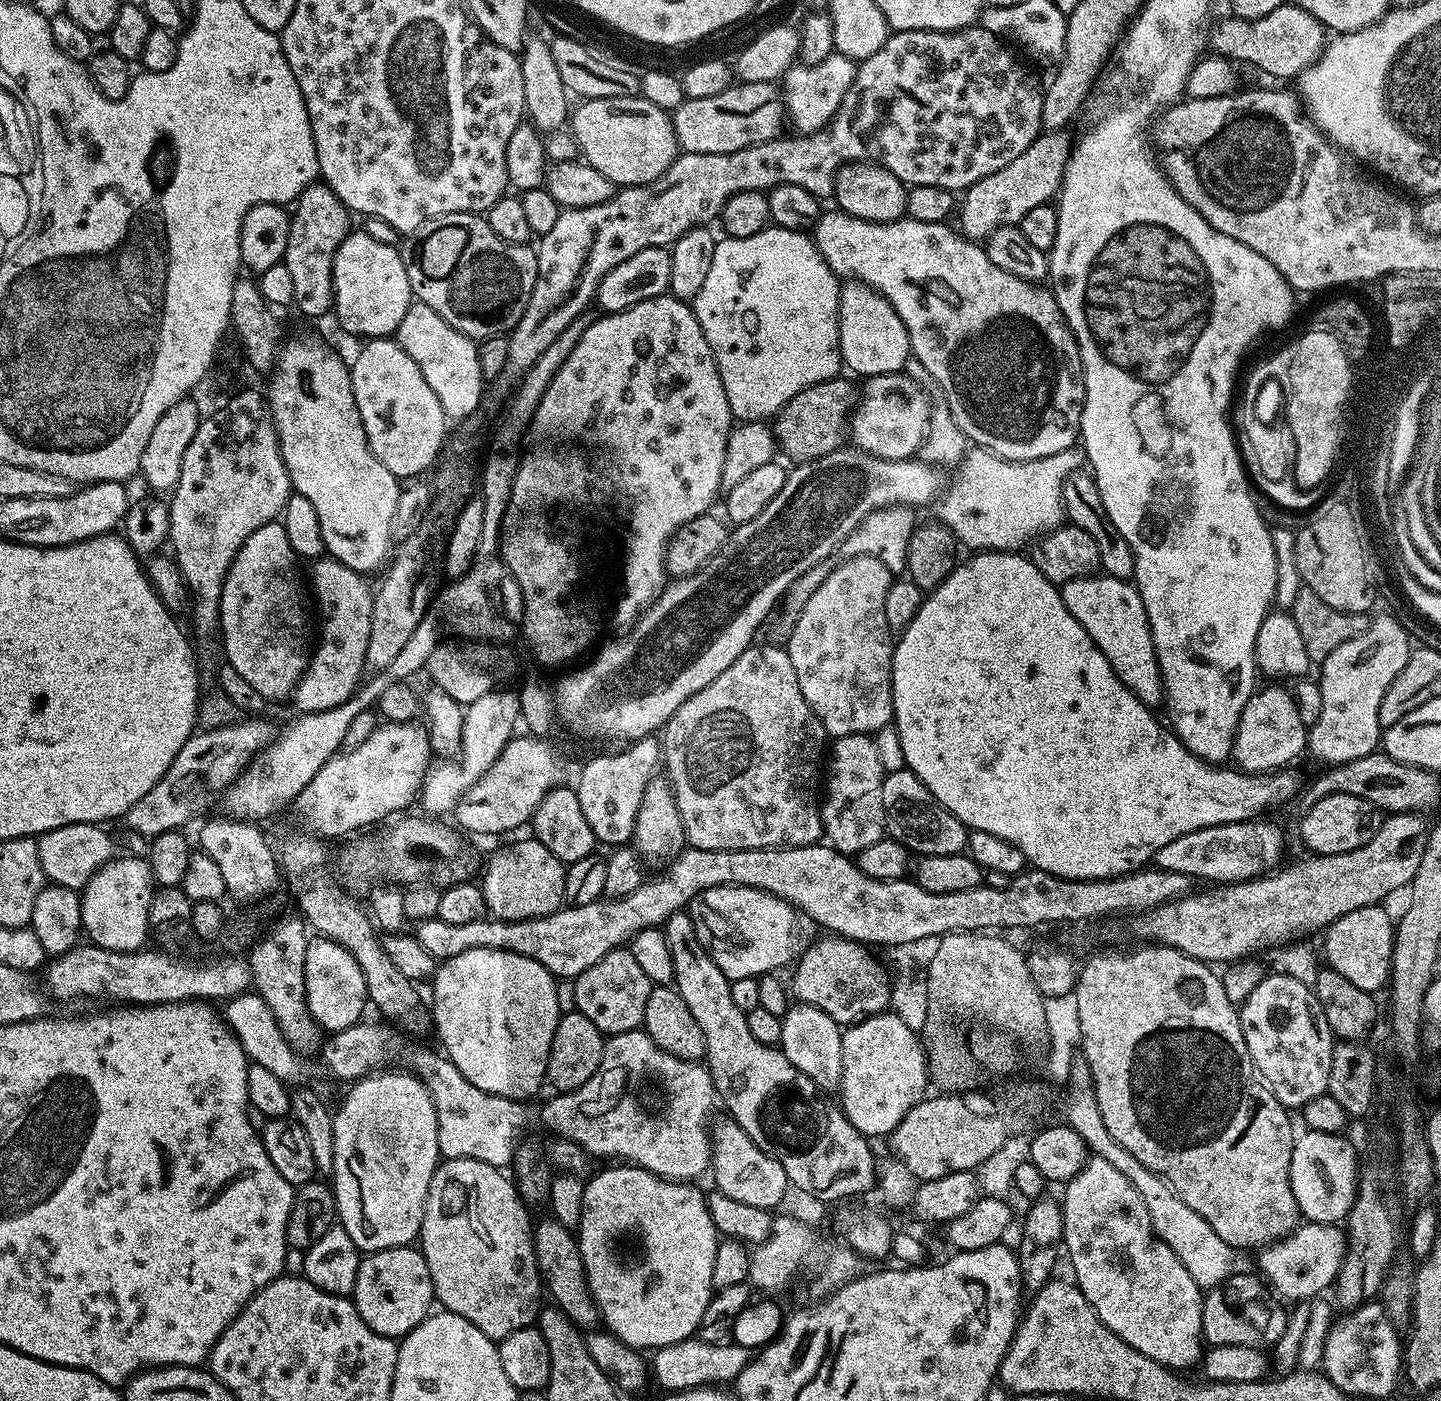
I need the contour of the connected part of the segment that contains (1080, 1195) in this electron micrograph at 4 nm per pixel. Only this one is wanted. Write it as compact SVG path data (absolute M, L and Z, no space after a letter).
M1089 1155L1073 1180L1067 1181L1068 1188L1062 1195L1064 1210L1064 1239L1062 1241L1066 1260L1072 1263L1071 1275L1074 1283L1080 1287L1086 1302L1098 1314L1098 1318L1122 1342L1134 1346L1146 1358L1154 1358L1154 1362L1163 1364L1173 1370L1193 1368L1199 1365L1205 1351L1202 1343L1202 1310L1205 1293L1190 1278L1190 1270L1182 1266L1182 1262L1152 1231L1150 1214L1134 1186L1114 1170L1110 1162L1101 1156Z

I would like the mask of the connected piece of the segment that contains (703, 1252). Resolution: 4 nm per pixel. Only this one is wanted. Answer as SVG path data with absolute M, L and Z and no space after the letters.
M616 1167L620 1168L602 1169L592 1181L589 1179L585 1183L584 1197L582 1198L582 1218L574 1235L580 1246L580 1257L584 1263L584 1277L588 1279L588 1289L600 1311L603 1327L611 1332L616 1339L621 1340L627 1348L657 1350L697 1335L702 1322L702 1314L706 1314L706 1306L712 1301L714 1295L712 1275L714 1274L714 1254L718 1243L718 1233L714 1226L714 1218L710 1218L708 1197L703 1191L700 1193L695 1188L697 1186L695 1183L665 1180L663 1176L656 1176L652 1172L647 1172L645 1168Z

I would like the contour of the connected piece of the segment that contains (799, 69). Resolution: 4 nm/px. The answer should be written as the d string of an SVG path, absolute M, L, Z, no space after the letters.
M835 51L830 58L822 58L822 62L817 64L806 64L797 62L784 73L782 77L782 99L786 109L787 119L797 129L800 134L809 134L812 132L821 132L839 112L846 94L852 89L852 83L856 81L857 61L849 56L843 56L841 52Z

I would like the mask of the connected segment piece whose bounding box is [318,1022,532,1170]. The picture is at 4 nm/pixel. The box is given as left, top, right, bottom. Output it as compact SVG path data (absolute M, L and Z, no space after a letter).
M361 1022L341 1032L331 1033L323 1041L318 1056L324 1059L324 1068L336 1080L355 1082L369 1072L387 1069L400 1056L399 1067L417 1076L426 1086L434 1102L434 1114L438 1114L438 1150L444 1160L470 1158L486 1162L501 1170L513 1163L516 1149L521 1147L524 1131L532 1124L532 1112L522 1100L507 1100L498 1094L486 1094L478 1090L454 1066L443 1051L432 1048L415 1048L408 1044L387 1023L367 1024Z

